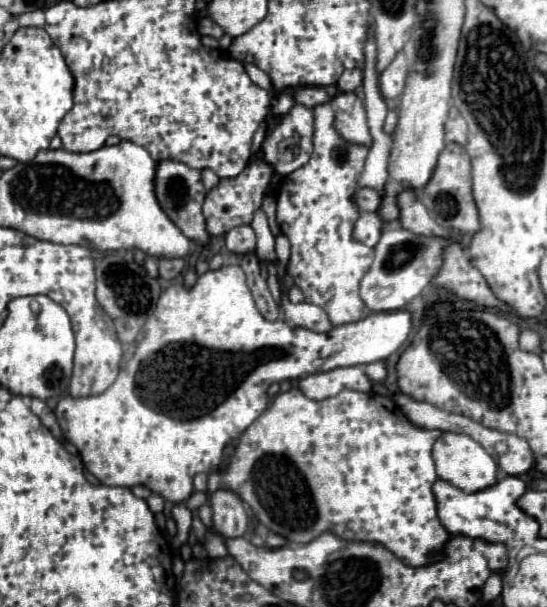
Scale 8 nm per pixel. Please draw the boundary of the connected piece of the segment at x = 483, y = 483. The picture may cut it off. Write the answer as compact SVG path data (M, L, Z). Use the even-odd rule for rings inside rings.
M445 432L433 446L433 458L437 466L437 474L441 480L453 484L455 488L473 494L481 492L497 482L497 464L495 460L485 452L485 448L469 438L467 434L455 434L455 432Z

